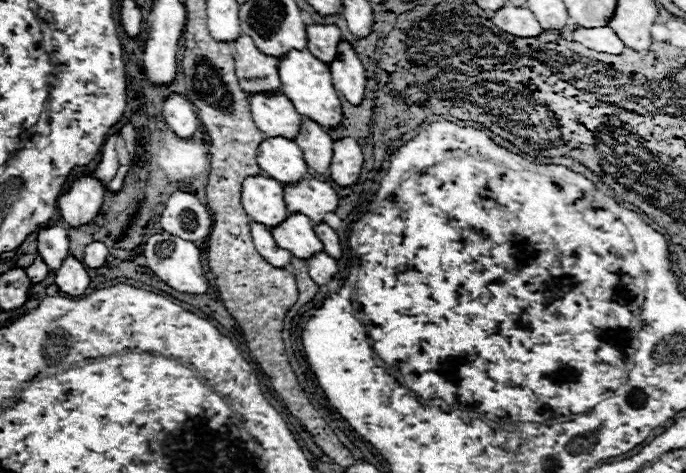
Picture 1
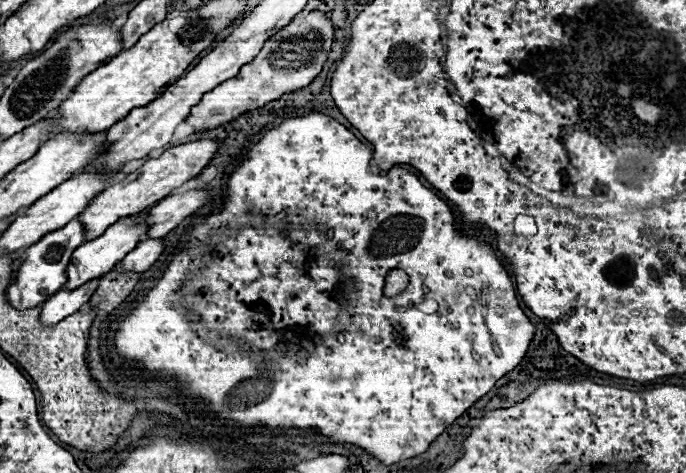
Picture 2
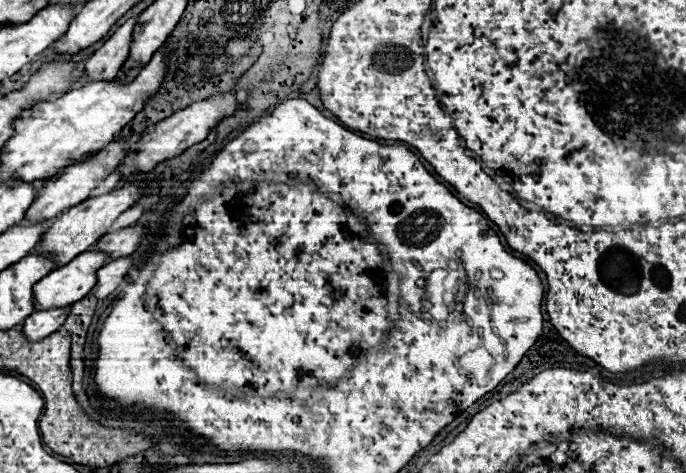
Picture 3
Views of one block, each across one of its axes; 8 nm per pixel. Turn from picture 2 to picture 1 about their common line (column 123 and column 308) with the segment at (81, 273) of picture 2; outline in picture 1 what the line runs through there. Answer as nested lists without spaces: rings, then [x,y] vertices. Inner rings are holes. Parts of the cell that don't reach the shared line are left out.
[[[290,214],[278,228],[272,228],[272,236],[280,248],[288,250],[300,260],[308,260],[312,254],[324,250],[320,238],[314,232],[314,222],[304,214]]]

